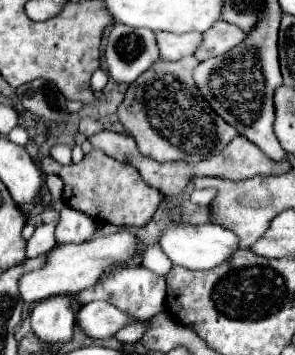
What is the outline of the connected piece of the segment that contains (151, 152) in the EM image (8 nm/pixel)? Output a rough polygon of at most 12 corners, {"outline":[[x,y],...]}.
{"outline":[[158,60],[118,118],[144,156],[196,162],[236,128],[202,98],[198,60]]}

